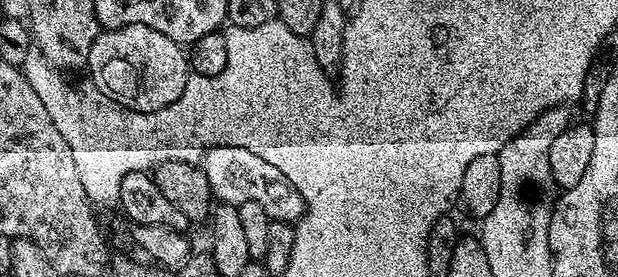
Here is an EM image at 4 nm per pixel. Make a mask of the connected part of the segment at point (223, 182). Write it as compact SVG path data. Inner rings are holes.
M215 145L209 146L205 151L208 152L204 155L202 170L209 190L220 203L239 205L258 201L258 205L262 205L262 209L266 209L269 220L277 223L295 224L304 214L305 206L298 189L294 189L294 185L290 181L286 181L282 169L270 165L270 161L262 161L262 157L258 157L258 153L250 153L250 149L245 147L218 147Z

